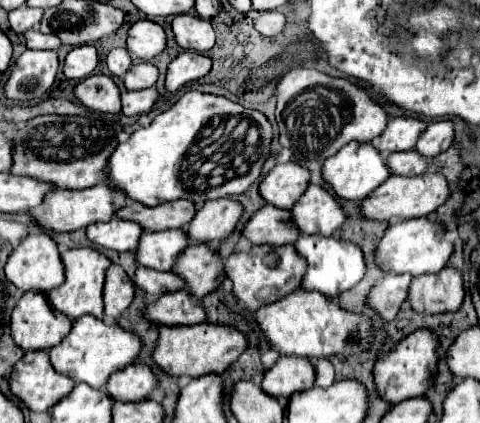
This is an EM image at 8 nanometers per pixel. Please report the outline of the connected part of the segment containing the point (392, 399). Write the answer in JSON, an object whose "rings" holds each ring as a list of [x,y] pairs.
{"rings":[[[418,329],[406,335],[404,339],[400,339],[388,355],[380,357],[374,363],[374,369],[372,369],[374,385],[376,385],[380,399],[388,401],[390,405],[396,405],[410,397],[422,397],[424,391],[432,385],[430,379],[436,373],[436,361],[438,361],[436,349],[438,349],[438,339],[428,329]]]}

